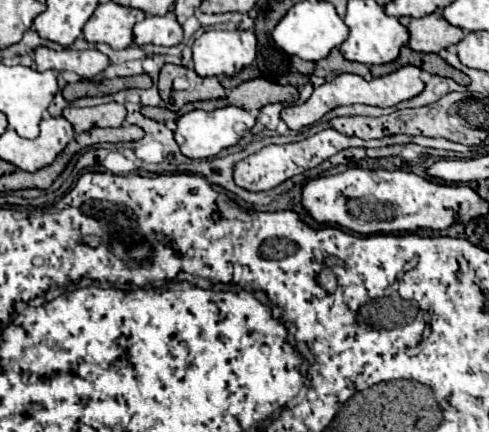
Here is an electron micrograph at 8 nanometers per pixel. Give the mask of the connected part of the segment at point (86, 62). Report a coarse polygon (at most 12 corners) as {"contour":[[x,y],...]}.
{"contour":[[96,49],[34,51],[38,71],[92,79],[110,65]]}

